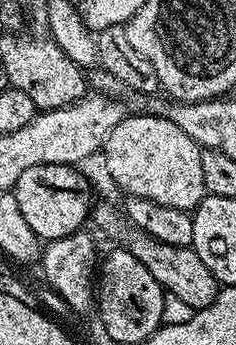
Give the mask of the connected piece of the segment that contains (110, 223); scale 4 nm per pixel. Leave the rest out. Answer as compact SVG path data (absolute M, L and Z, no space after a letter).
M95 204L92 209L92 221L98 224L98 229L117 248L128 251L128 255L133 255L135 259L140 259L144 267L148 267L152 279L160 283L165 288L169 296L180 299L188 303L188 307L194 310L206 309L213 305L220 292L218 280L208 271L208 267L196 255L193 247L176 247L172 243L160 243L152 235L148 235L146 229L141 229L139 225L133 225L125 212L121 208L113 209L110 205Z

